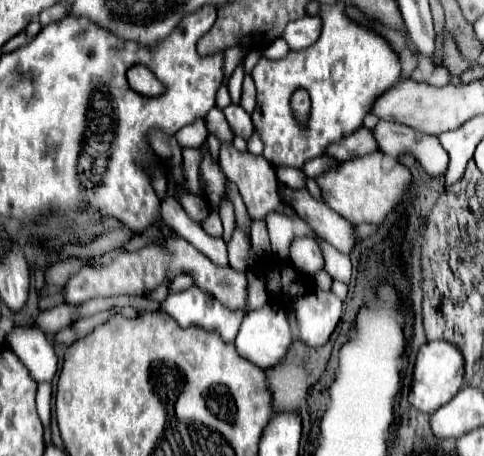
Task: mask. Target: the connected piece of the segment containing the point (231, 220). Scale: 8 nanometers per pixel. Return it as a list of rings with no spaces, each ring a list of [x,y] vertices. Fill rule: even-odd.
[[[223,198],[220,203],[219,215],[223,224],[223,239],[226,243],[231,239],[235,227],[235,212],[232,201],[228,198]]]

